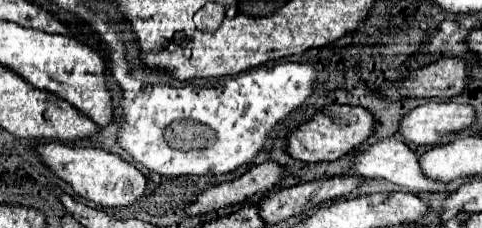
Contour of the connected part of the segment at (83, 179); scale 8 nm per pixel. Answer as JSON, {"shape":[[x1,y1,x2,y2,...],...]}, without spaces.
{"shape":[[39,143,35,145,35,155,43,165,47,165,59,179,69,183,77,195,87,197,93,203,105,205,105,207,123,207,139,197,143,197,147,179,141,175,141,171,129,163,125,163,121,157,111,155,103,149,95,147,69,147,63,143]]}

